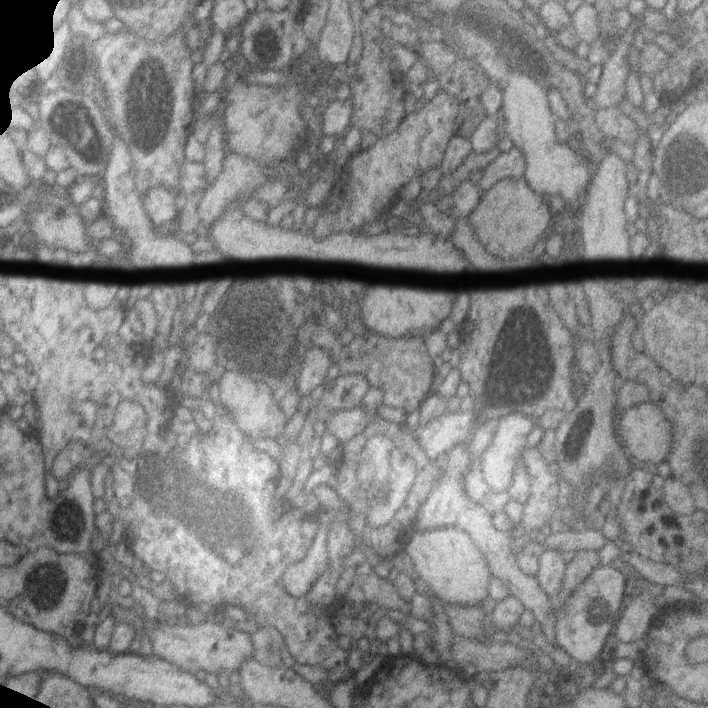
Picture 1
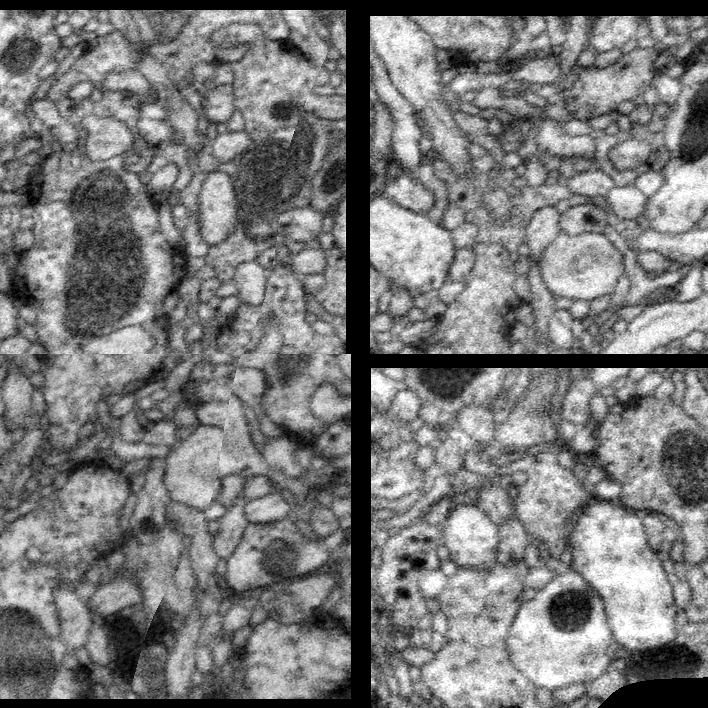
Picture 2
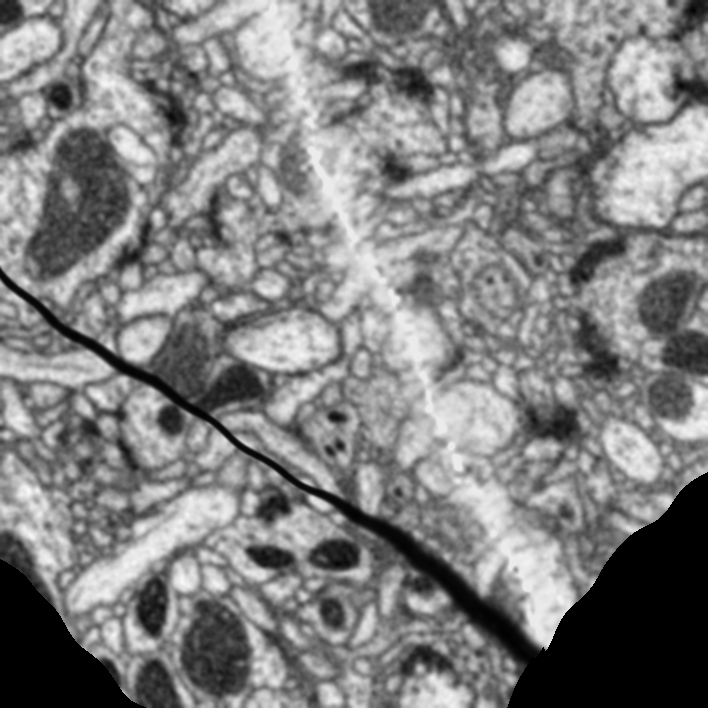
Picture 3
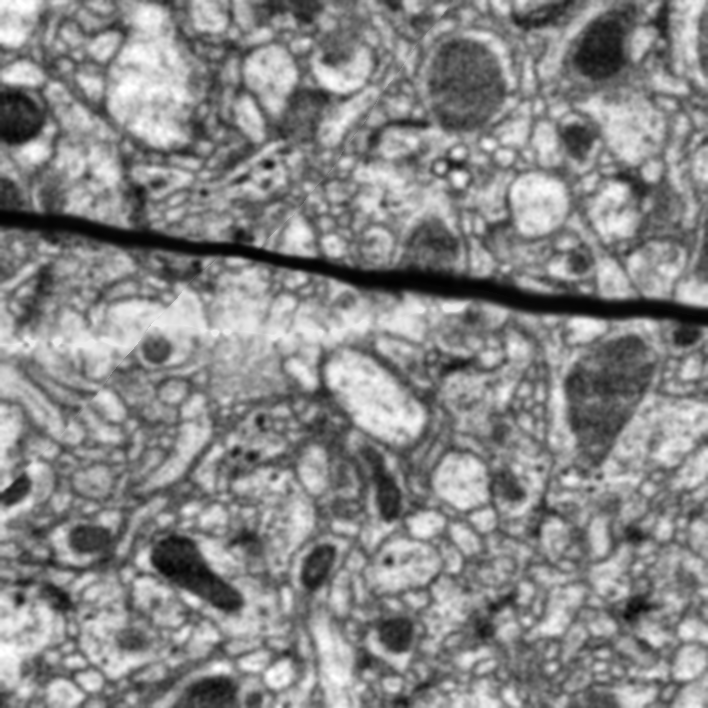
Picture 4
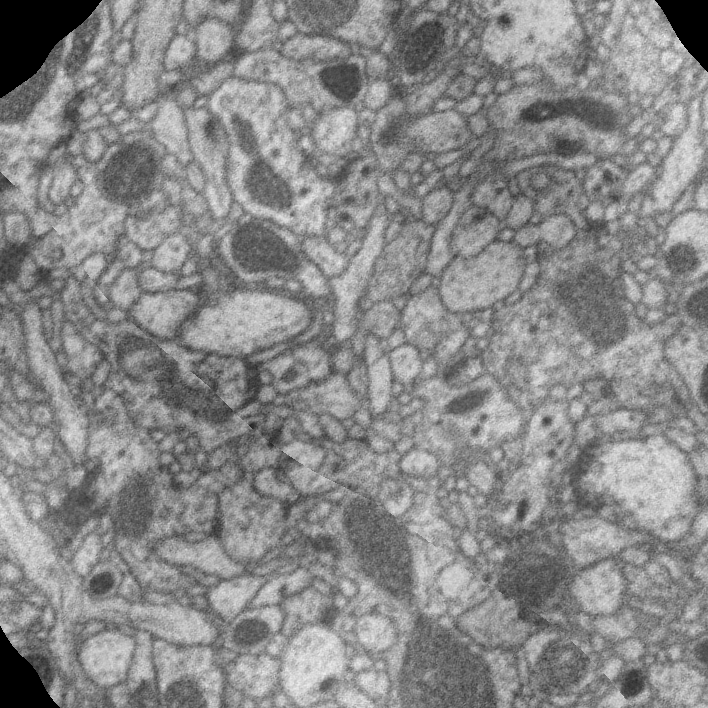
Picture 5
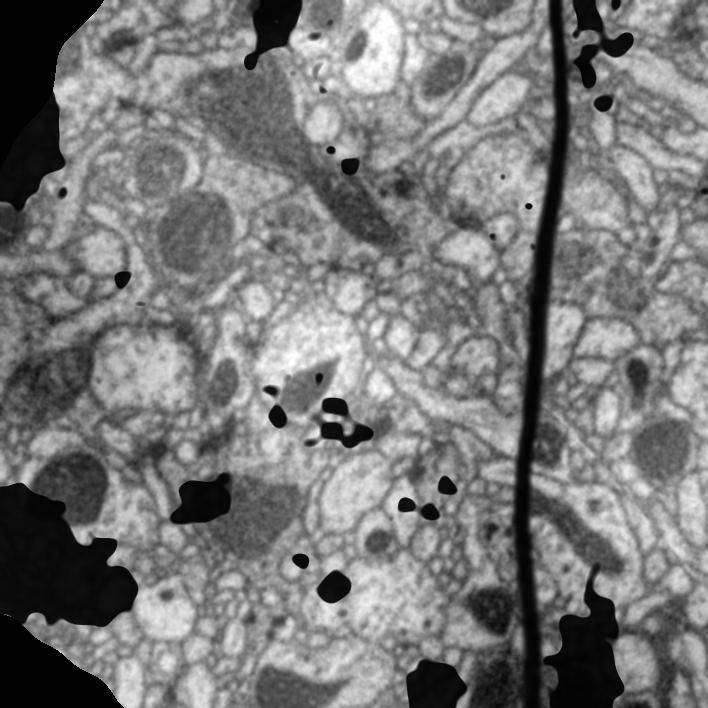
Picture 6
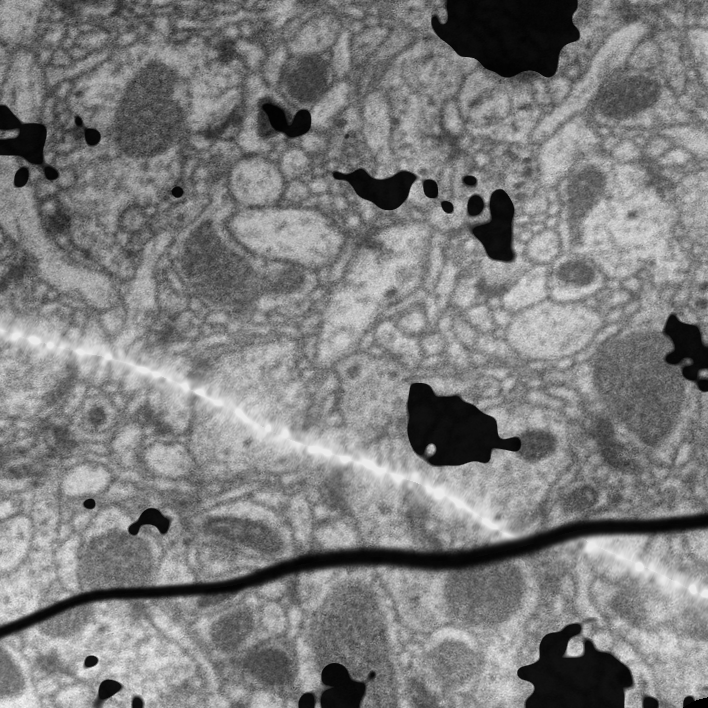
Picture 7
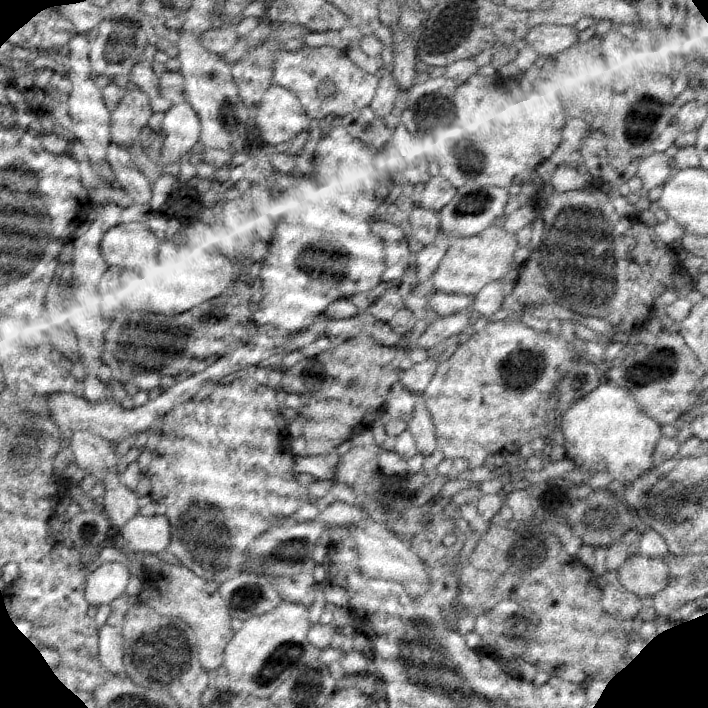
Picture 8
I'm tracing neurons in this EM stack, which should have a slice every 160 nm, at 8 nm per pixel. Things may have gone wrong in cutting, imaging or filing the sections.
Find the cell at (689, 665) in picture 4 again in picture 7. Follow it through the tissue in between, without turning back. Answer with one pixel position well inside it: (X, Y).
(15, 208)

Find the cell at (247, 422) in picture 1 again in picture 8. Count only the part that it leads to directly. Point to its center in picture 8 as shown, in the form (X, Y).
(130, 244)

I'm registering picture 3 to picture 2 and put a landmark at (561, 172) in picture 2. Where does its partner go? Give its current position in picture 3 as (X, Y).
(417, 477)

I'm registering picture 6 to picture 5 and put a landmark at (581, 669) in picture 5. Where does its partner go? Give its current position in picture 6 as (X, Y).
(132, 176)

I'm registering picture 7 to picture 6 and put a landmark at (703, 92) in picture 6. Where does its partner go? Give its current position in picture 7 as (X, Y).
(21, 302)

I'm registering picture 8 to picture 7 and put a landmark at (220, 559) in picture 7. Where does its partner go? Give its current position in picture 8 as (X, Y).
(255, 597)

